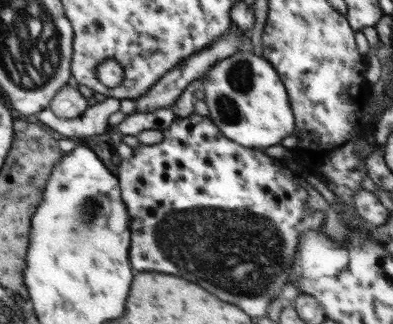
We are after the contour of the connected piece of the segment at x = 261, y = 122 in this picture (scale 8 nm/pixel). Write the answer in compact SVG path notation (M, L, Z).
M238 51L219 60L207 72L201 90L207 116L225 138L240 146L262 151L278 146L296 130L287 90L277 70L271 62L252 51Z

